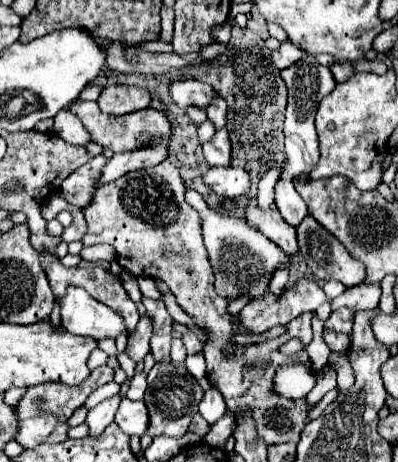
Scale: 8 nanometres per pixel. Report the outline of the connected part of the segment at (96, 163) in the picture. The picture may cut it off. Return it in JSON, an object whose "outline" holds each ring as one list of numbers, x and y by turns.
{"outline":[[103,155,93,157,87,165,79,167,77,171,73,171,59,187,59,195,63,195,69,203,79,205,79,207,87,207,89,199,91,199,91,191,93,191,93,183,99,179,103,165,107,163,107,159]]}

